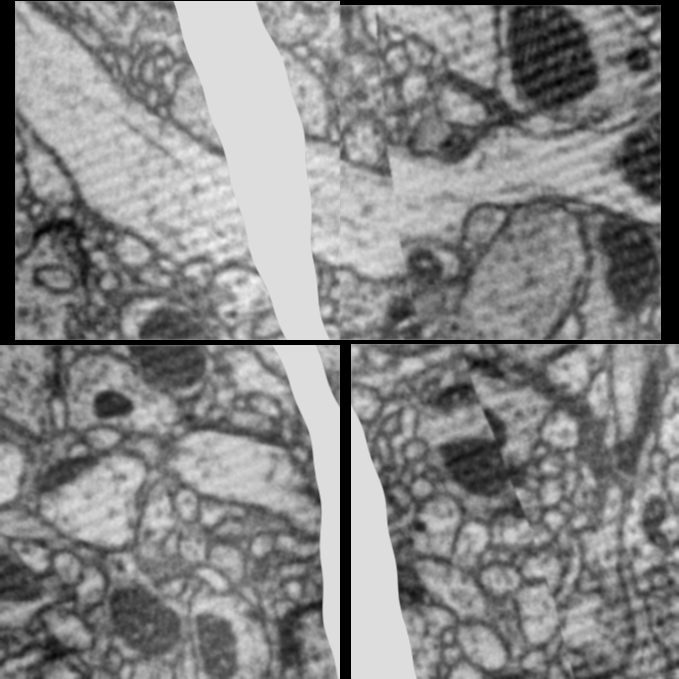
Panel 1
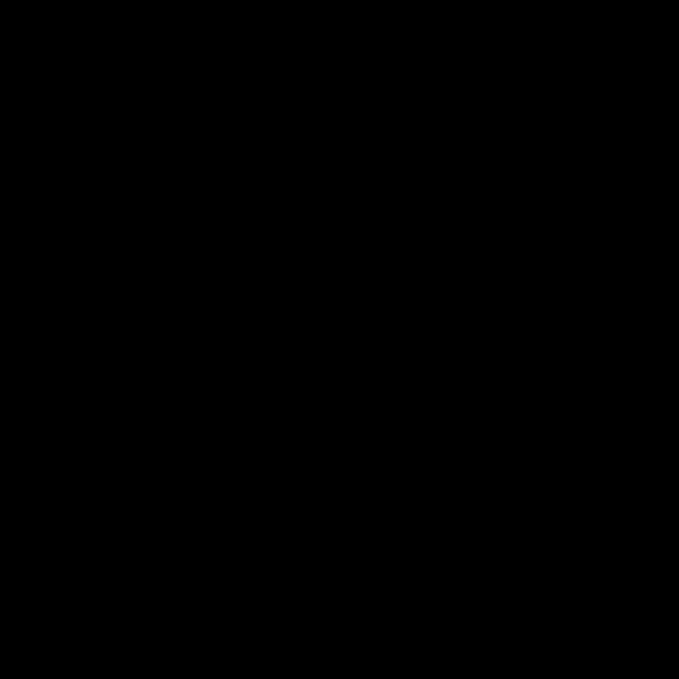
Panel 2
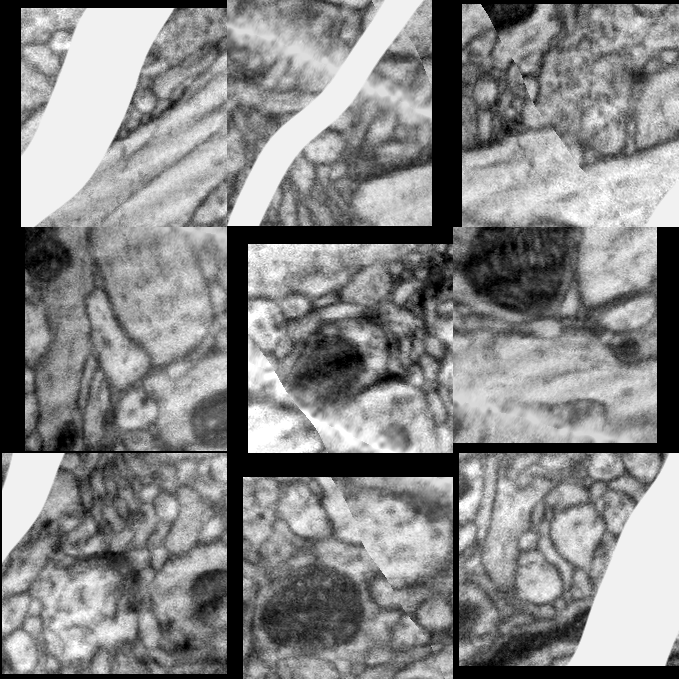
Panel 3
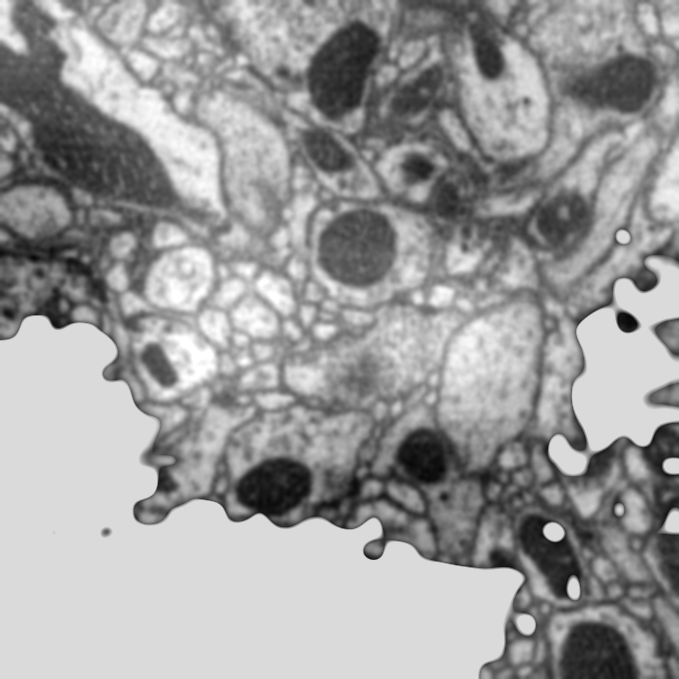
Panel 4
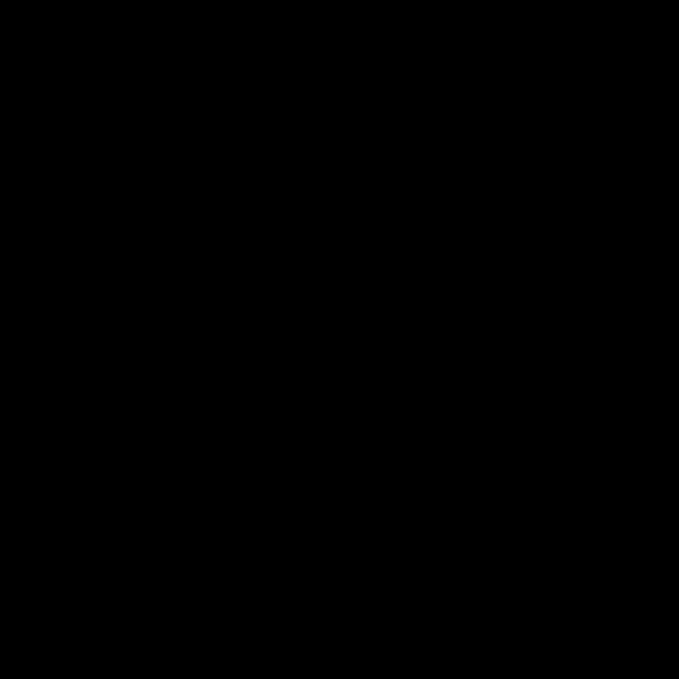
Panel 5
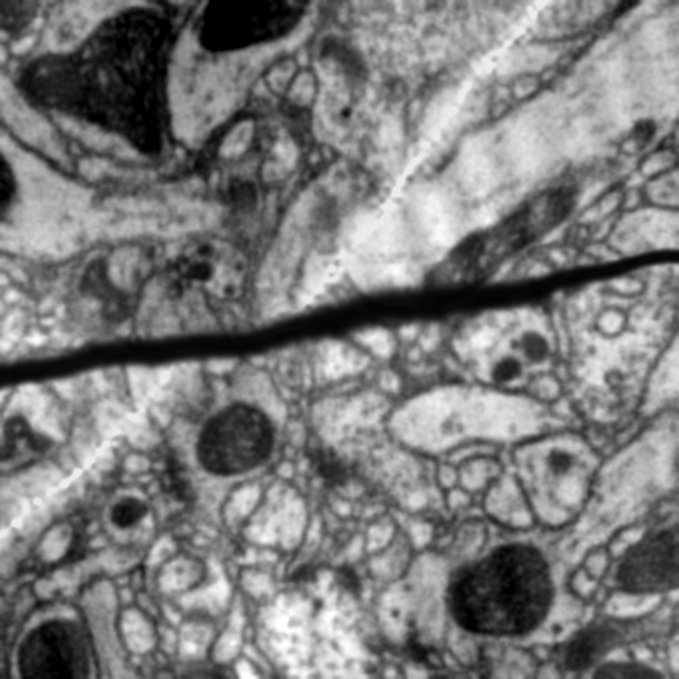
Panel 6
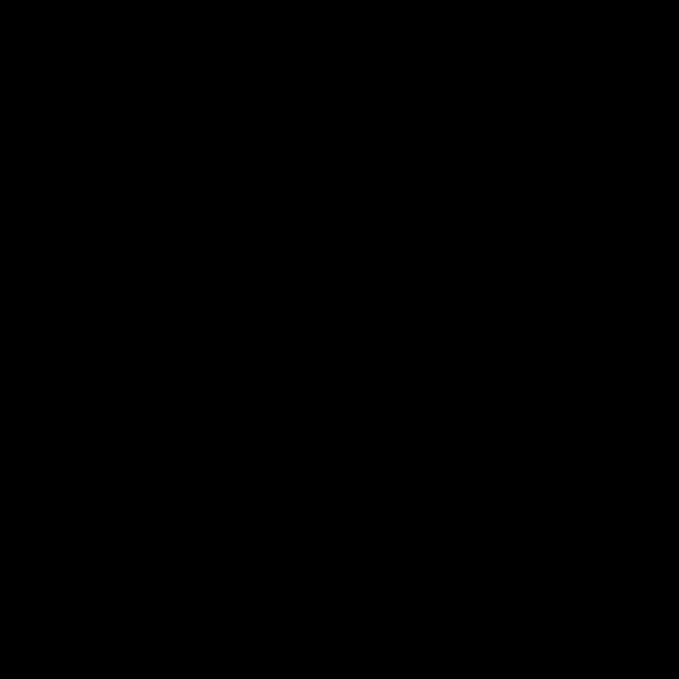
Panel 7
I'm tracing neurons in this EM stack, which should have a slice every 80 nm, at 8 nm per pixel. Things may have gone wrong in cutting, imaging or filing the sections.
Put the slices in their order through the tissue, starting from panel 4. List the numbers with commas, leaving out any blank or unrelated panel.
4, 6, 3, 1

